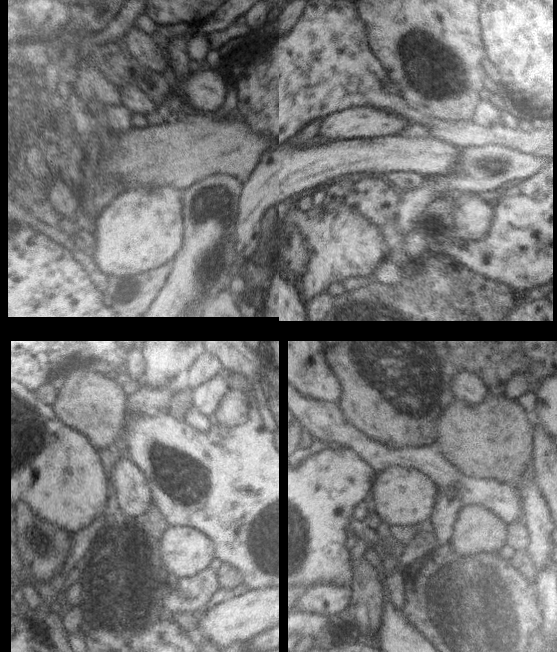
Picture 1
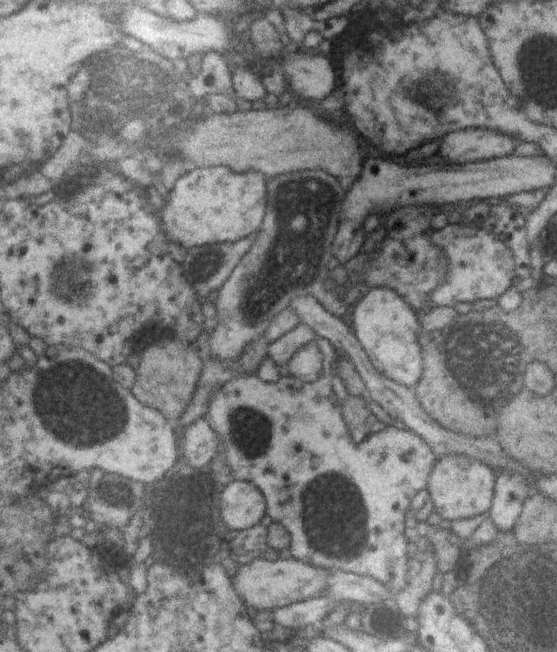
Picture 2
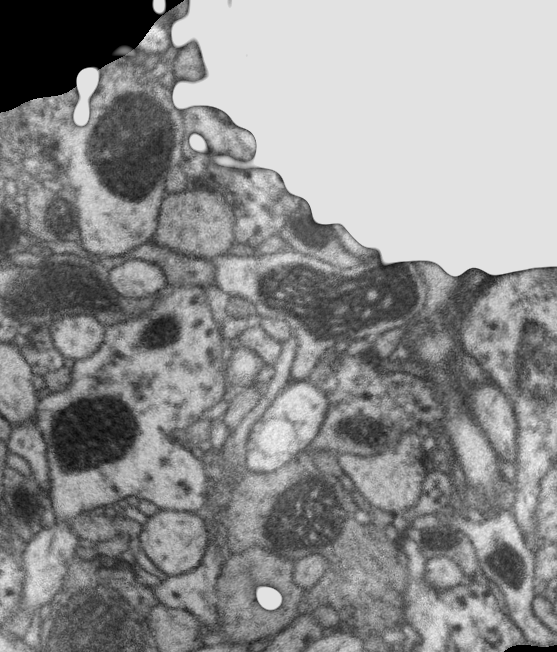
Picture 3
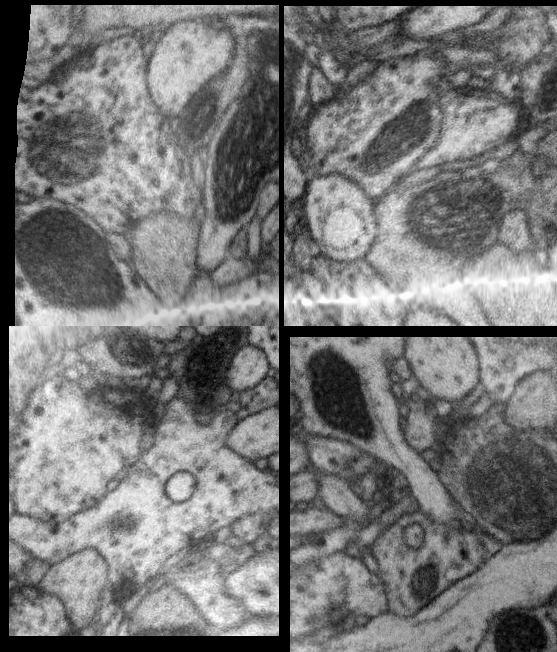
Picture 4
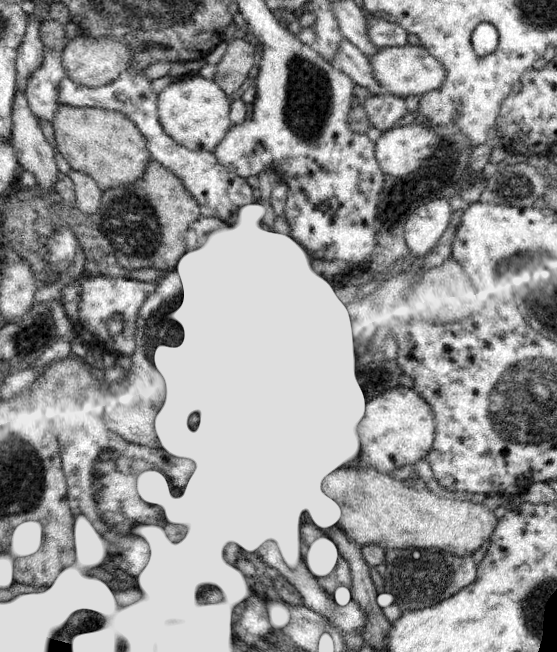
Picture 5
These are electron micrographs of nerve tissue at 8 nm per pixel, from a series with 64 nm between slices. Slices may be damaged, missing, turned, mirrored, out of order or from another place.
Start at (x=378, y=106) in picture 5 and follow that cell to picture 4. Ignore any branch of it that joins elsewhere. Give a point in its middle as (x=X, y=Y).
(x=267, y=395)

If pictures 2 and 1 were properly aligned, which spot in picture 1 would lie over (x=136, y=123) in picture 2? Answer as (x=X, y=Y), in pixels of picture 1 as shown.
(x=36, y=150)

